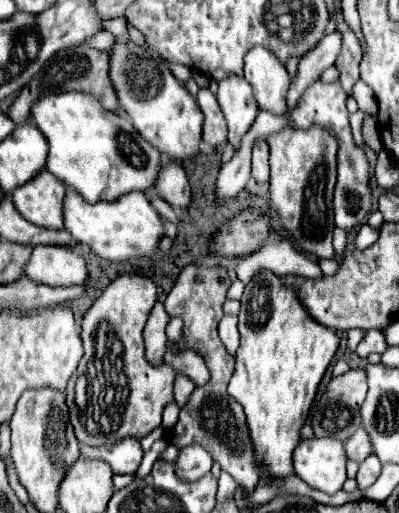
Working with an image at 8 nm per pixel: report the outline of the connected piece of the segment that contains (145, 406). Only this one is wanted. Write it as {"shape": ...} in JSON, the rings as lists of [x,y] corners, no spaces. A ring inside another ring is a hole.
{"shape":[[[121,275],[115,281],[111,281],[107,285],[107,289],[103,291],[103,295],[91,305],[91,309],[85,313],[83,317],[83,347],[85,347],[85,355],[77,367],[77,371],[71,375],[69,383],[67,383],[67,403],[69,403],[69,413],[71,413],[71,425],[75,429],[75,437],[79,439],[79,443],[83,445],[91,445],[91,447],[101,447],[101,445],[109,445],[109,443],[117,443],[123,437],[135,437],[141,439],[145,435],[149,435],[155,427],[161,425],[161,413],[165,409],[165,405],[169,401],[173,401],[173,381],[177,373],[185,373],[187,377],[193,379],[195,385],[207,383],[209,381],[209,371],[205,367],[205,361],[201,359],[201,355],[197,355],[195,351],[183,351],[181,355],[177,355],[171,347],[171,353],[167,357],[167,363],[153,367],[147,363],[145,359],[145,345],[143,345],[143,327],[147,323],[147,317],[153,309],[157,301],[157,293],[155,293],[155,285],[151,279],[147,277],[137,277],[137,275]],[[85,375],[87,377],[87,395],[89,395],[89,405],[85,409],[77,407],[73,401],[75,395],[75,383],[77,379]],[[93,377],[95,377],[95,385],[101,387],[101,381],[105,383],[105,389],[111,387],[121,387],[125,385],[123,391],[93,391]]]}

